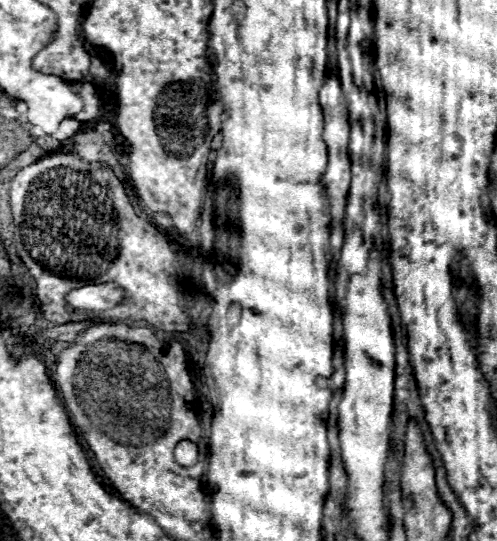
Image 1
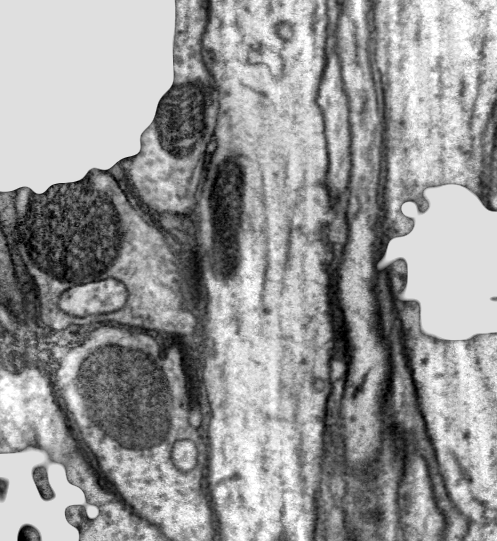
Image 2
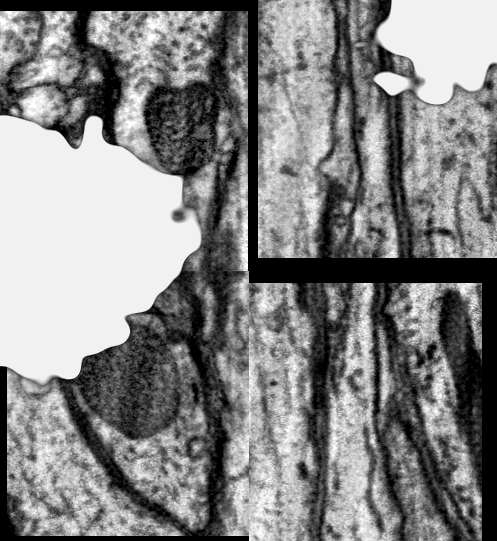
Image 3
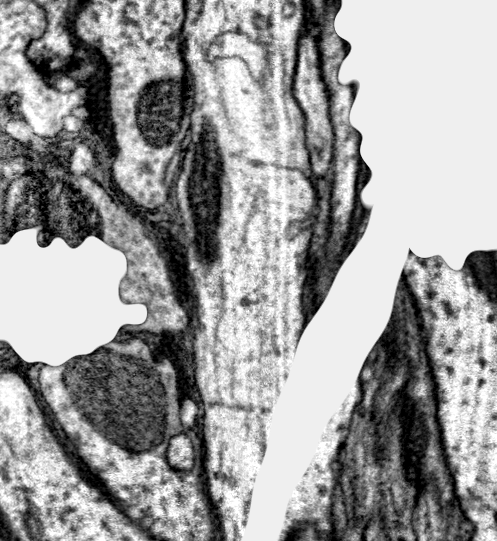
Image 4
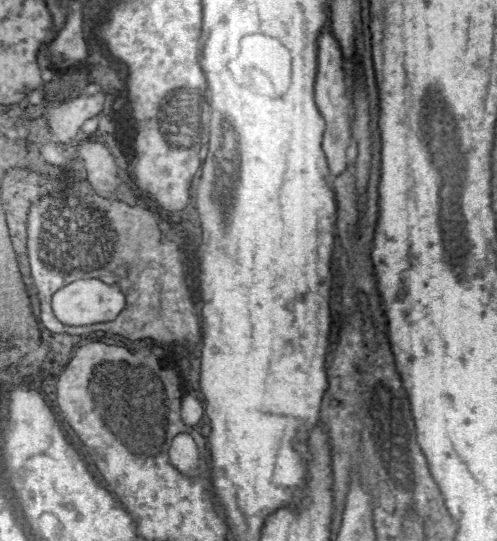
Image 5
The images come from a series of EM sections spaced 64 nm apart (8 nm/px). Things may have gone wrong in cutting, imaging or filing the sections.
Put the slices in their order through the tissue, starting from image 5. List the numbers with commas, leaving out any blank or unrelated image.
5, 4, 2, 1, 3

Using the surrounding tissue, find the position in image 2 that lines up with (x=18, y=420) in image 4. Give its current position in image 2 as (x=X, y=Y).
(x=36, y=426)

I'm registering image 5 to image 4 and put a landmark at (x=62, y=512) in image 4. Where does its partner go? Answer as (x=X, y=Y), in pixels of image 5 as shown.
(x=79, y=517)

